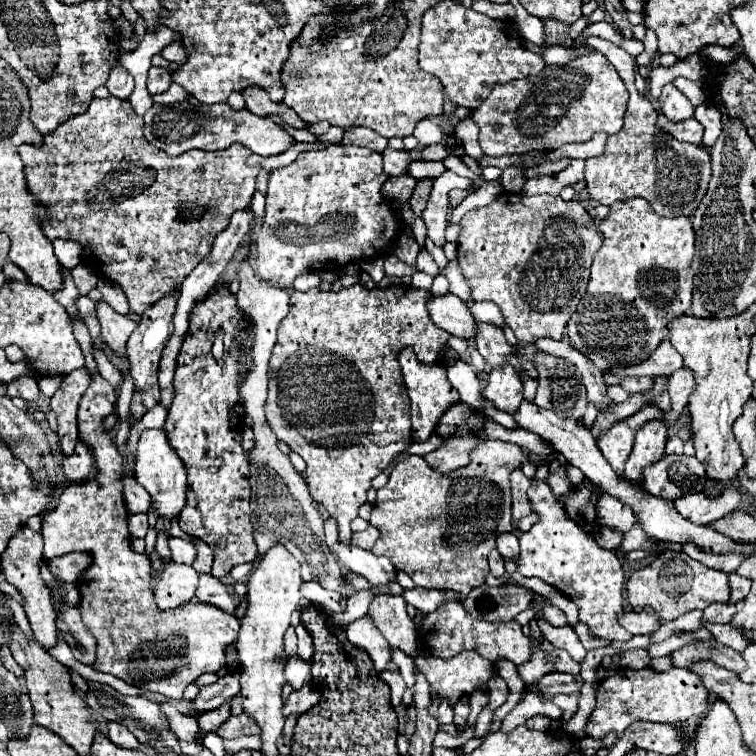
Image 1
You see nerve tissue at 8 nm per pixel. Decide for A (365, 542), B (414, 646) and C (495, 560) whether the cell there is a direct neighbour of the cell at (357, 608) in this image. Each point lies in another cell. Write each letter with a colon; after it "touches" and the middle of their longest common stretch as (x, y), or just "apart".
A: apart
B: touches (382, 594)
C: apart

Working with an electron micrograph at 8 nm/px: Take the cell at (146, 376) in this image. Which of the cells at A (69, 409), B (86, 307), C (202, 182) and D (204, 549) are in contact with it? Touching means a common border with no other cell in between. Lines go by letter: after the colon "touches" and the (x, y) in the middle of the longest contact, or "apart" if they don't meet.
A: apart
B: apart
C: touches (159, 300)
D: apart

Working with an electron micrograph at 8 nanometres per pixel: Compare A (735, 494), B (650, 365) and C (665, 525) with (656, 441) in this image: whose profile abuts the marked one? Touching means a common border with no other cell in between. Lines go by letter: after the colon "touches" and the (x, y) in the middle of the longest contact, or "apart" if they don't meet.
A: apart
B: apart
C: touches (631, 480)

